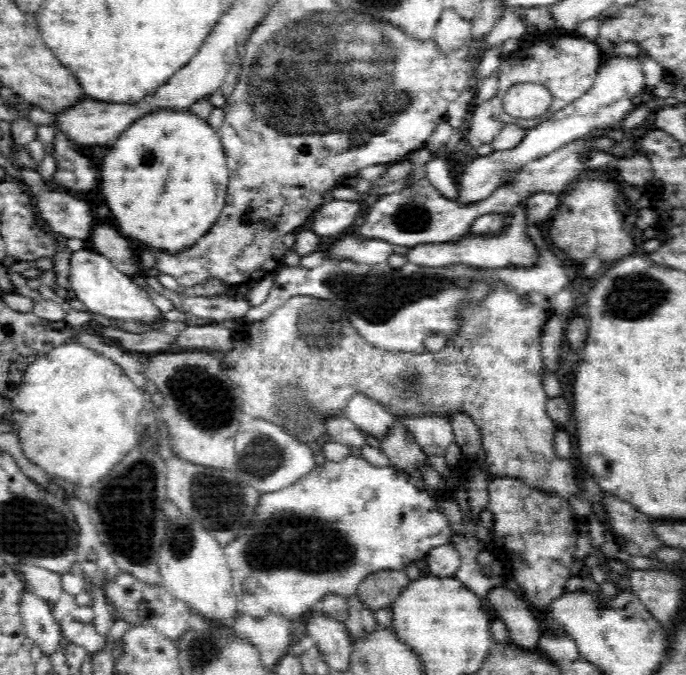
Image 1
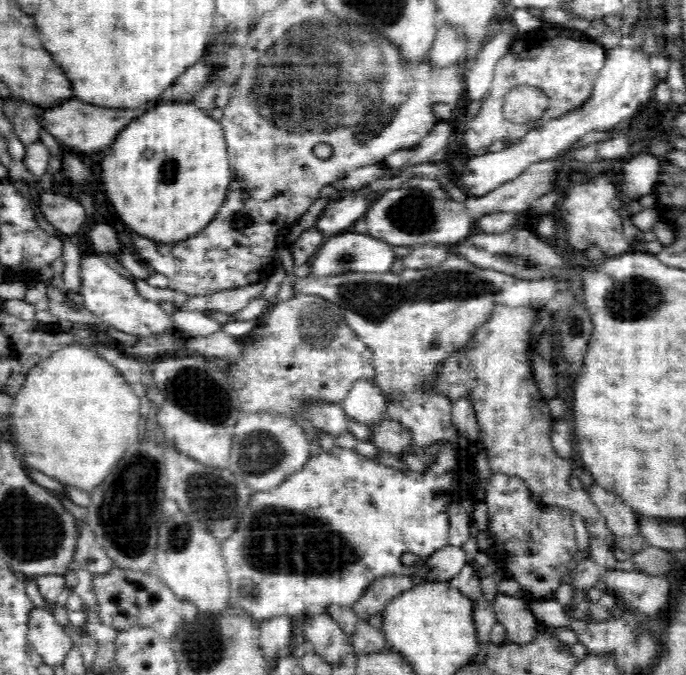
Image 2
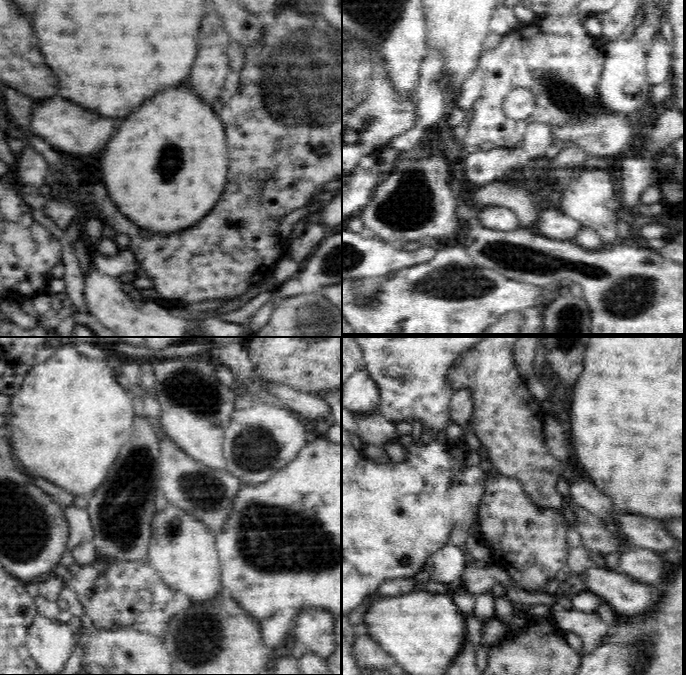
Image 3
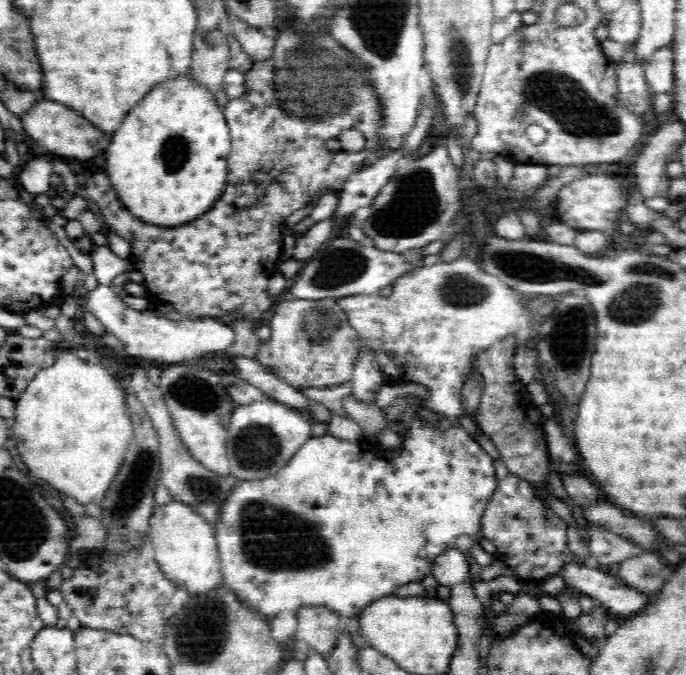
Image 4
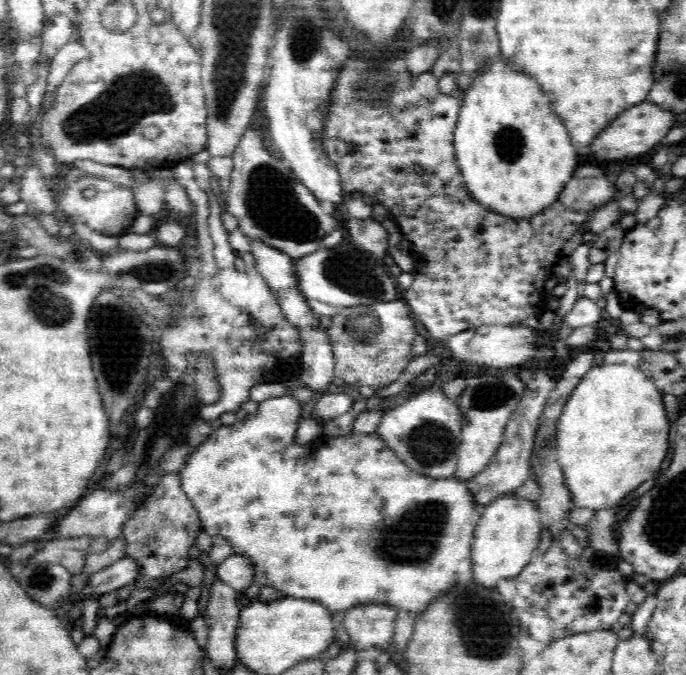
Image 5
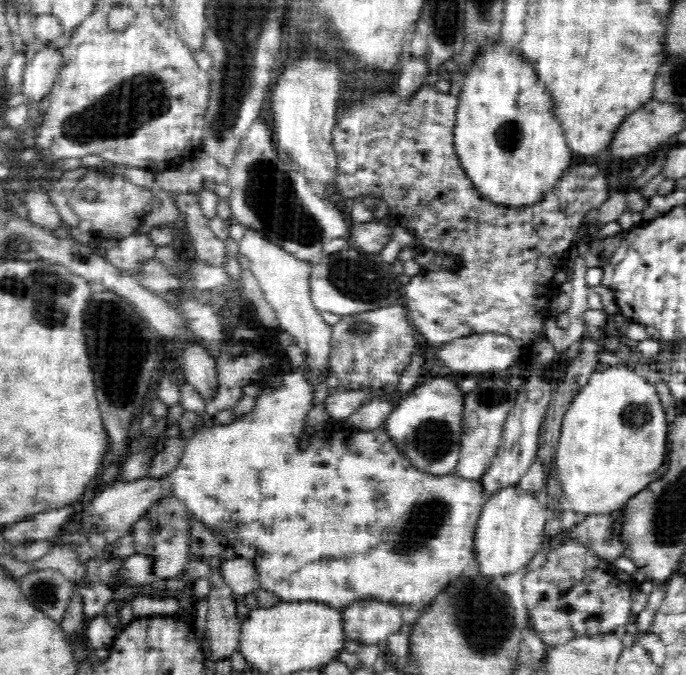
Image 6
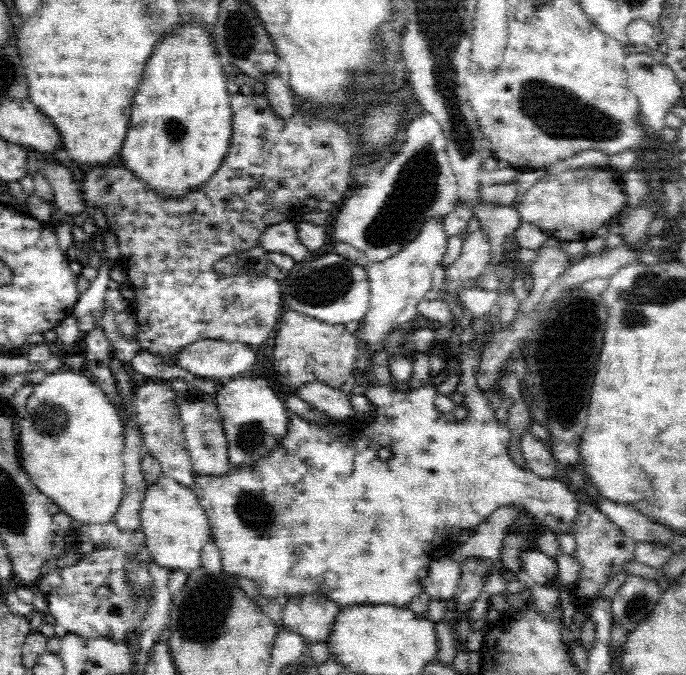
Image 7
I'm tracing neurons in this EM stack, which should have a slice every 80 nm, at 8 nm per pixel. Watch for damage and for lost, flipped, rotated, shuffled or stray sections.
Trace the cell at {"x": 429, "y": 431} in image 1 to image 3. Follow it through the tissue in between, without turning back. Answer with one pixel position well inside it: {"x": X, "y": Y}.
{"x": 411, "y": 323}

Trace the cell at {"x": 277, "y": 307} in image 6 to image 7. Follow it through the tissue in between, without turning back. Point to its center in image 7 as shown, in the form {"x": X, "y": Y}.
{"x": 398, "y": 285}

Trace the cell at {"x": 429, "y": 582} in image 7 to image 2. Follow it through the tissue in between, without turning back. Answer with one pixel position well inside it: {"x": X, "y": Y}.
{"x": 450, "y": 561}

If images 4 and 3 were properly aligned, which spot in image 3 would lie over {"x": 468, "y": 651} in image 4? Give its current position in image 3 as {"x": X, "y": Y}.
{"x": 464, "y": 651}

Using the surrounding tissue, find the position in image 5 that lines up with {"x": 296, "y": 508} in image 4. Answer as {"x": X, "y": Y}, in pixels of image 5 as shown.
{"x": 389, "y": 508}

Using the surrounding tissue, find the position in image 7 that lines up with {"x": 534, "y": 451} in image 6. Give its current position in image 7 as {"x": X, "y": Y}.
{"x": 151, "y": 451}

